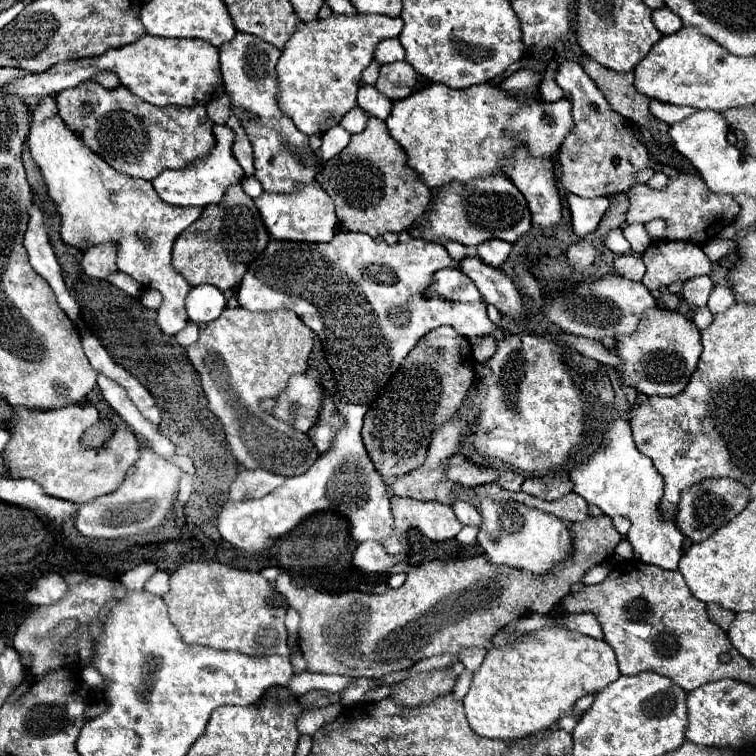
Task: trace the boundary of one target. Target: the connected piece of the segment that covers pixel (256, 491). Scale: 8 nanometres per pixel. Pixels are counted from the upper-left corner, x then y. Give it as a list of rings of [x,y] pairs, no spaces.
[[[243,470],[231,484],[229,500],[239,502],[239,500],[253,500],[267,496],[275,488],[279,488],[287,478],[281,474],[273,474],[269,470]]]

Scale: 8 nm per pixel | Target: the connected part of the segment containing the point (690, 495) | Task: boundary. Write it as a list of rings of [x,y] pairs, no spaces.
[[[709,478],[687,488],[681,494],[675,524],[691,542],[701,542],[709,538],[717,528],[727,524],[731,518],[735,518],[747,506],[747,502],[749,502],[749,490],[741,482],[729,478]]]

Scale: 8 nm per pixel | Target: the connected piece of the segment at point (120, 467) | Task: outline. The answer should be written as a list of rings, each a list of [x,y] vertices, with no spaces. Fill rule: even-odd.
[[[79,404],[61,410],[17,408],[11,422],[11,440],[3,452],[11,478],[31,478],[39,482],[47,494],[75,504],[91,502],[113,492],[121,486],[129,466],[133,466],[139,456],[139,442],[129,428],[123,430],[123,450],[111,452],[105,448],[85,448],[81,444],[83,408]]]

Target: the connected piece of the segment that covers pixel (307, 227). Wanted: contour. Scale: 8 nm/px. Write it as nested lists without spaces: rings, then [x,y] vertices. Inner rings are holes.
[[[301,184],[297,192],[291,194],[269,194],[263,192],[255,198],[255,204],[263,216],[269,234],[275,240],[297,240],[297,242],[329,242],[337,228],[335,204],[327,192],[317,184]]]

